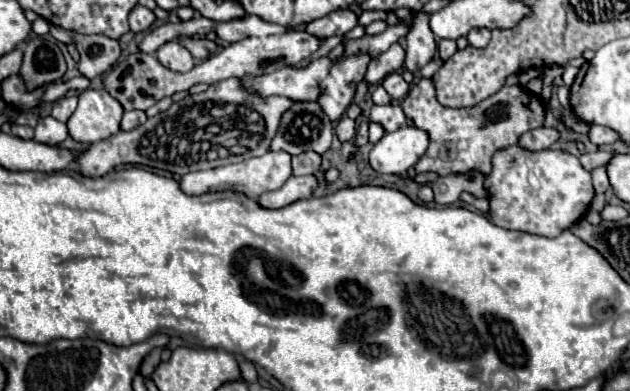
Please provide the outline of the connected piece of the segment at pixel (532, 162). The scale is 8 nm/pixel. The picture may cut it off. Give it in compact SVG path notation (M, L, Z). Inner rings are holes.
M517 149L513 161L505 167L503 151L497 151L493 157L493 171L485 177L485 187L491 193L491 221L495 225L541 237L557 237L569 229L585 215L595 195L591 173L583 169L579 159L551 149L537 153Z

